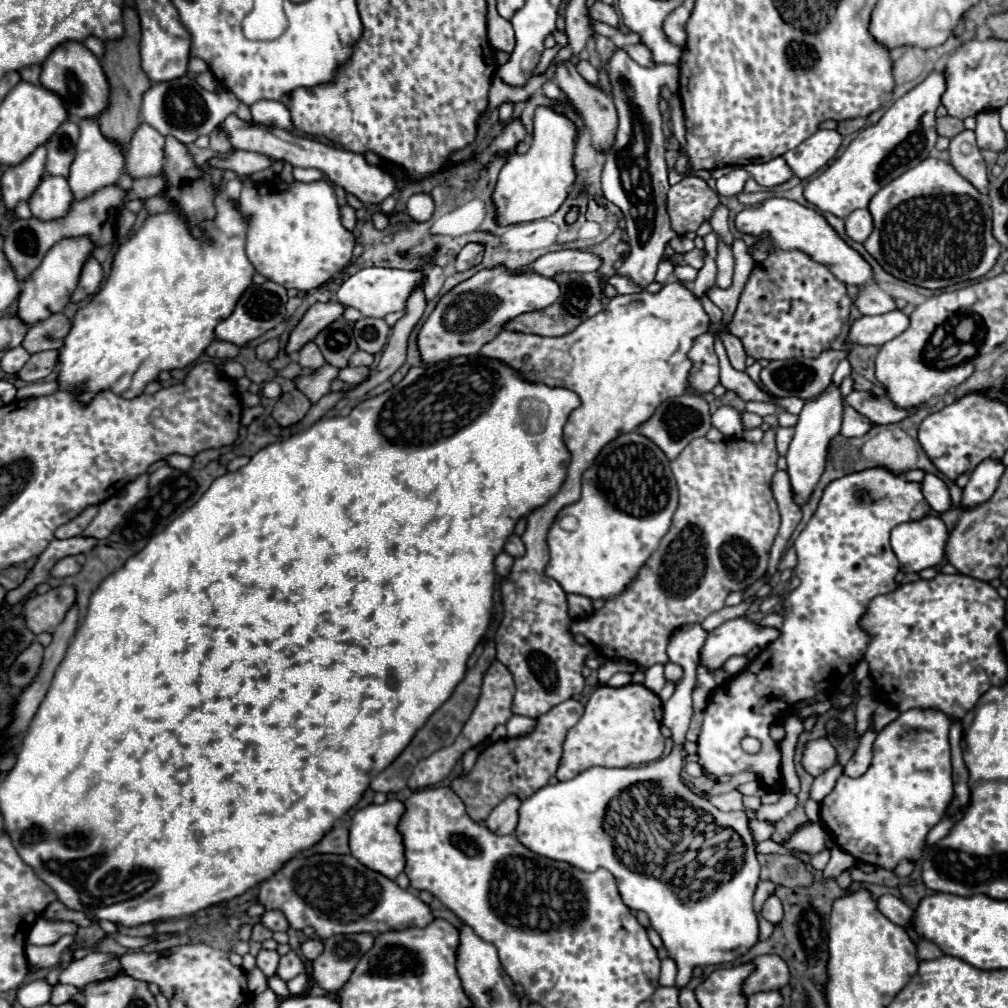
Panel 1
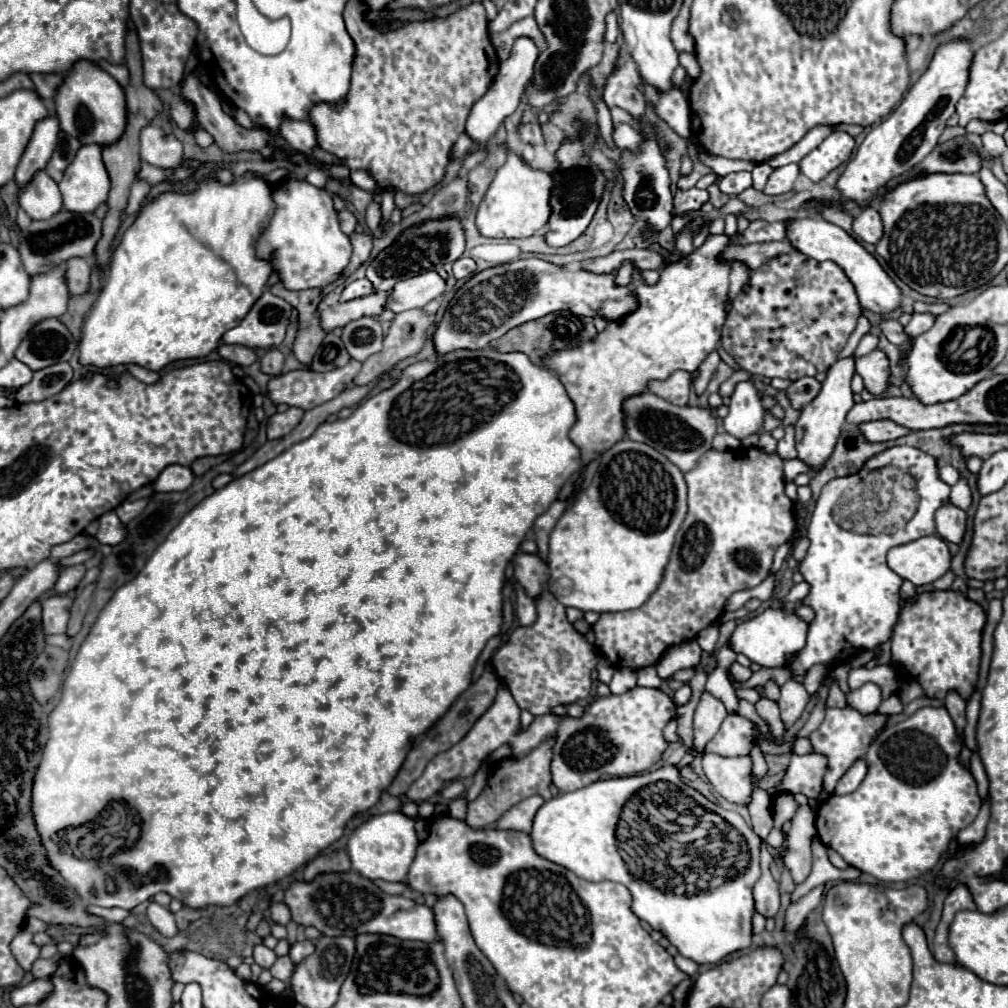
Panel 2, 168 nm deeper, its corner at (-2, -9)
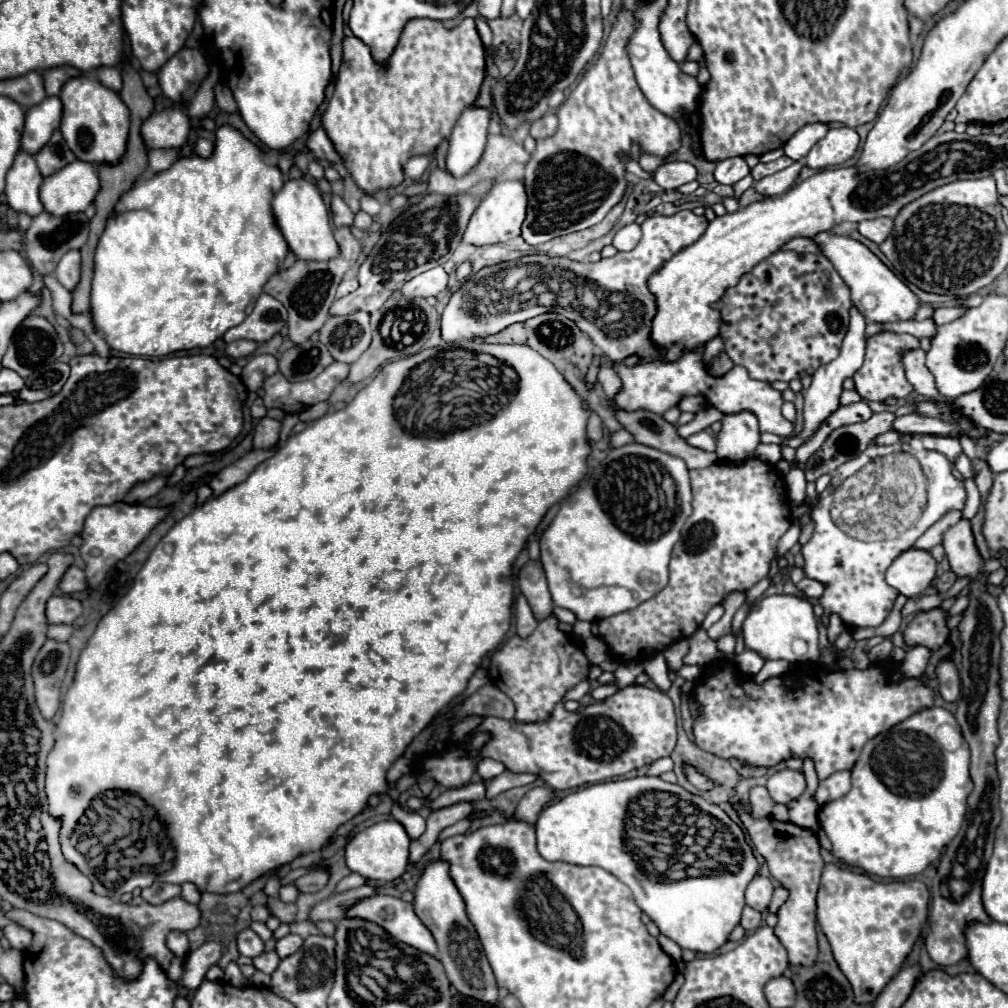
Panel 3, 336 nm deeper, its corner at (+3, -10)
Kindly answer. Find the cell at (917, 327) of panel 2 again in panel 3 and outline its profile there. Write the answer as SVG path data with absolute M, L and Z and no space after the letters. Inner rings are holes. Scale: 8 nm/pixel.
M960 304L960 306L952 306L952 308L936 308L932 320L934 320L938 326L942 326L942 324L948 324L948 322L964 316L966 310L968 310L968 308L962 306L962 304Z

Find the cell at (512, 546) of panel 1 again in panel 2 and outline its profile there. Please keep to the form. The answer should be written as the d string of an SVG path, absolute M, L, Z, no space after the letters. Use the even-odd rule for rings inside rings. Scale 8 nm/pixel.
M521 551L511 559L511 565L515 571L515 579L523 585L527 595L537 597L549 579L547 565L537 555L521 553Z

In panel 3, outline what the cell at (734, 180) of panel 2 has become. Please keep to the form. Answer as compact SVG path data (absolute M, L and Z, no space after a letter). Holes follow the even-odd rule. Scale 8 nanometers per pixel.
M736 156L736 158L720 160L720 162L716 164L714 178L716 178L720 184L736 184L736 182L742 180L748 172L750 172L750 168L748 168L746 160L740 158L740 156Z

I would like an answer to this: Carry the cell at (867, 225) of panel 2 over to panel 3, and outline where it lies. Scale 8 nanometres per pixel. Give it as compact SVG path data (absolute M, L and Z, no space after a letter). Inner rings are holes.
M874 218L874 220L864 220L858 224L858 232L876 244L882 244L892 230L894 230L892 218Z

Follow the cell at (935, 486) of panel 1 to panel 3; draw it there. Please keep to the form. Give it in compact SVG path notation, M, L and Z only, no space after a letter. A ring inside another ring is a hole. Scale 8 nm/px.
M960 520L948 528L942 542L950 570L956 578L968 578L968 606L958 624L960 652L962 652L962 698L958 700L956 720L962 728L964 740L970 746L970 776L974 790L968 796L968 812L956 838L944 848L938 872L932 880L932 926L926 936L926 950L930 958L940 966L958 964L968 956L964 930L972 922L992 922L982 906L982 878L992 856L994 832L1000 824L998 792L1000 782L996 774L994 750L998 746L996 720L1000 712L1000 632L1004 628L998 600L988 592L988 574L984 574L984 558L976 548L972 526L968 520Z

